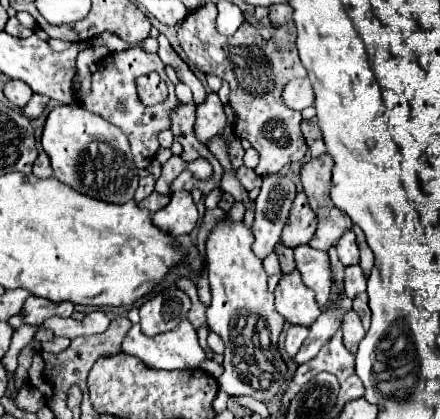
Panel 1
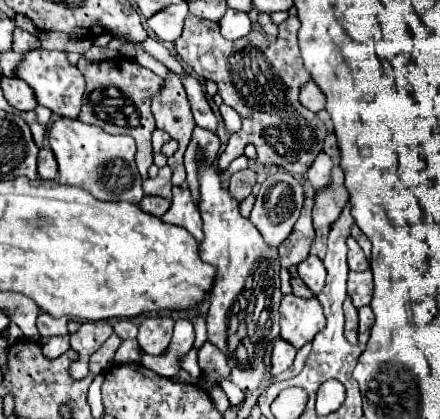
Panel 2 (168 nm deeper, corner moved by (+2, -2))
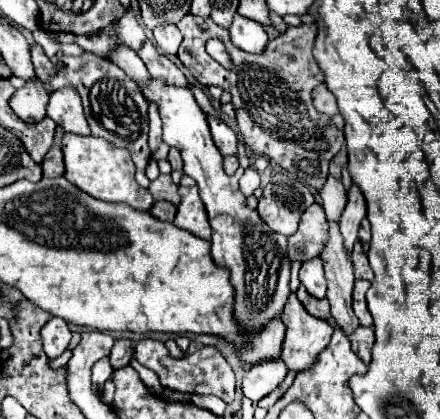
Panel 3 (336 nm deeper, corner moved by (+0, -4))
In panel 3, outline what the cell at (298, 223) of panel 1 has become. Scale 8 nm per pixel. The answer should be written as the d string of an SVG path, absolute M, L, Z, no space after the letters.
M312 204L302 216L298 232L288 238L288 258L304 262L320 256L324 242L328 242L328 220L324 208Z

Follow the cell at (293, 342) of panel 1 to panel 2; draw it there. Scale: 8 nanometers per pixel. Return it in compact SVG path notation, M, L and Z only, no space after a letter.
M278 338L272 350L272 374L276 376L286 368L290 368L294 362L294 356L296 356L296 348L292 344L286 344L286 340Z

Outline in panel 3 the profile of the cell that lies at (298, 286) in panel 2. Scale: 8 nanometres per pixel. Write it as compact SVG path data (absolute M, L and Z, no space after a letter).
M300 286L300 288L298 288L296 296L298 296L298 300L304 304L304 308L306 308L306 312L308 312L308 314L328 320L328 316L330 316L330 306L328 306L328 300L326 300L326 298L324 298L324 300L318 300L318 298L310 296L310 294L306 292L306 288L304 288L304 286Z

